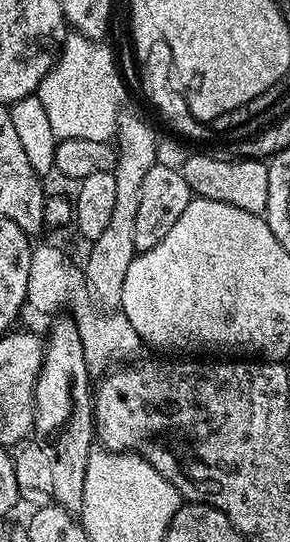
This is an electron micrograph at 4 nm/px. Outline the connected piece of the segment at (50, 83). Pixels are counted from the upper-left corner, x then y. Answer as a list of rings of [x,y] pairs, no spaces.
[[[76,33],[66,34],[57,62],[38,85],[36,97],[43,101],[43,110],[47,112],[51,129],[55,129],[58,140],[82,139],[107,143],[116,136],[117,120],[123,111],[121,102],[125,99],[125,83],[117,72],[117,59],[107,44],[108,42],[88,39]]]

